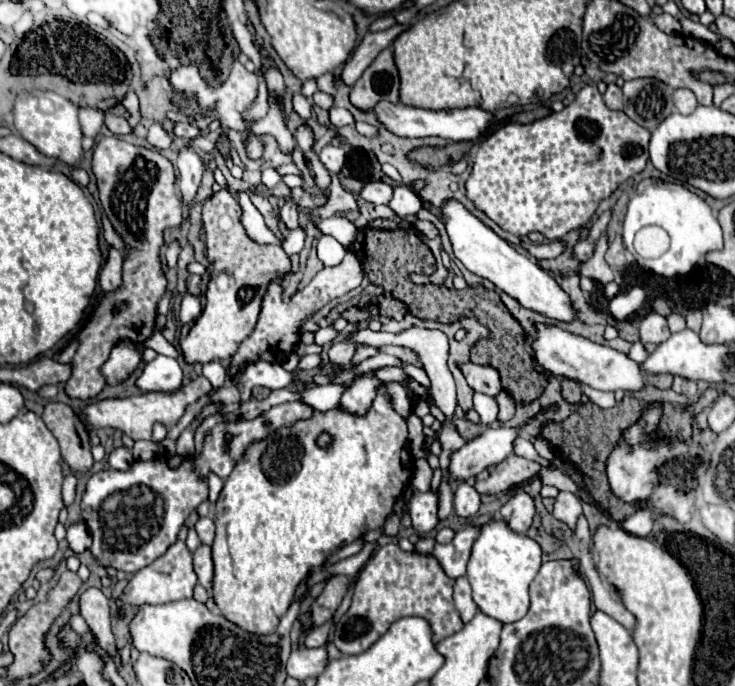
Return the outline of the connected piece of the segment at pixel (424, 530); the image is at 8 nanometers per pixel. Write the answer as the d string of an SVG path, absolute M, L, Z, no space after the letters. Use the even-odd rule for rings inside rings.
M424 492L414 494L410 500L410 516L412 516L412 528L420 534L428 534L438 524L438 512L436 512L436 494Z

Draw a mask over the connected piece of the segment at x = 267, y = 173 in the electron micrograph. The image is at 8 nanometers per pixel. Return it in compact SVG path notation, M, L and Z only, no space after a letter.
M265 168L261 172L261 183L272 188L272 185L275 185L282 181L283 176L280 176L274 168Z

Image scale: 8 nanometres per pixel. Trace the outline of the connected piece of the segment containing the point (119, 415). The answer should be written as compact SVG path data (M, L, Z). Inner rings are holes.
M198 376L190 384L182 386L180 390L176 390L172 394L148 392L148 394L142 394L142 396L130 396L130 398L110 398L110 400L94 402L94 404L82 408L82 410L88 416L88 430L110 426L110 428L116 428L116 430L128 434L132 440L148 440L154 424L162 424L166 428L174 426L182 418L186 408L190 404L194 404L196 400L200 400L202 396L206 396L210 390L212 390L212 384L204 376Z

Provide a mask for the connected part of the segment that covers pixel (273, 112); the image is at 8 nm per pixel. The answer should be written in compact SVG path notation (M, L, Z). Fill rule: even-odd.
M268 90L268 114L256 122L252 126L252 130L256 134L270 134L274 136L278 148L284 152L284 154L292 154L294 148L296 148L296 140L294 136L290 134L288 126L286 126L286 110L284 110L284 102L276 100L274 94Z

